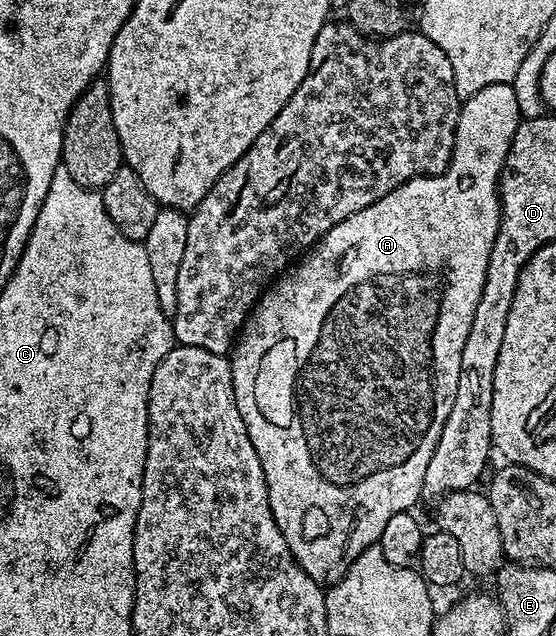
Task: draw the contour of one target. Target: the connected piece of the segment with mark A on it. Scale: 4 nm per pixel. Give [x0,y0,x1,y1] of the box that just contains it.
[230,83,522,587]

